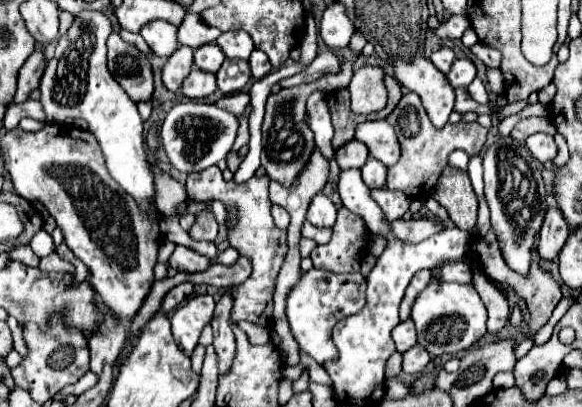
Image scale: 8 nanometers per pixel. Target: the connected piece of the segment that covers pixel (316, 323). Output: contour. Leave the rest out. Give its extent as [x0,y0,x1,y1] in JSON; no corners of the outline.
[286,269,366,365]

